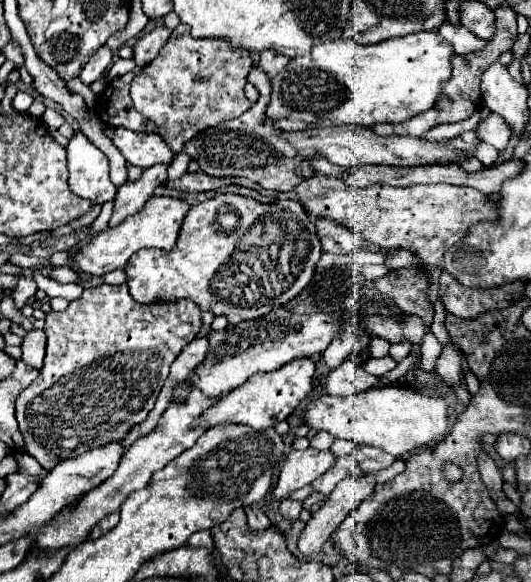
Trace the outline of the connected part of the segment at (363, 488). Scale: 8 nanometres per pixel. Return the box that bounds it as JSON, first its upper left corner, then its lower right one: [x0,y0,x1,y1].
[298,475,374,557]

